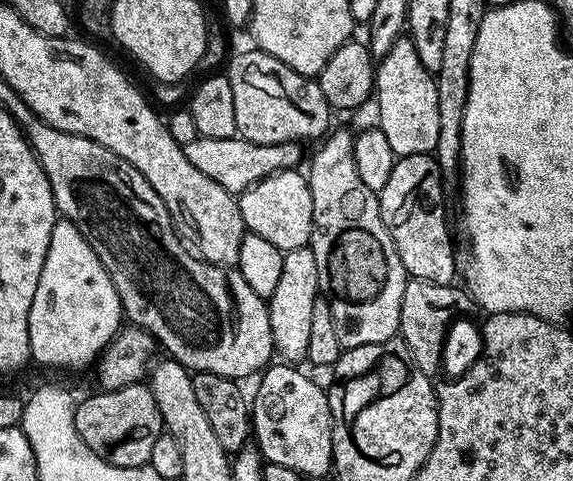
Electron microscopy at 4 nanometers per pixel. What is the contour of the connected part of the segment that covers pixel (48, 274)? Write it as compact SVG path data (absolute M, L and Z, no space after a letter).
M60 219L52 227L44 271L28 315L31 358L54 369L91 368L123 324L120 295L108 271L73 221Z

